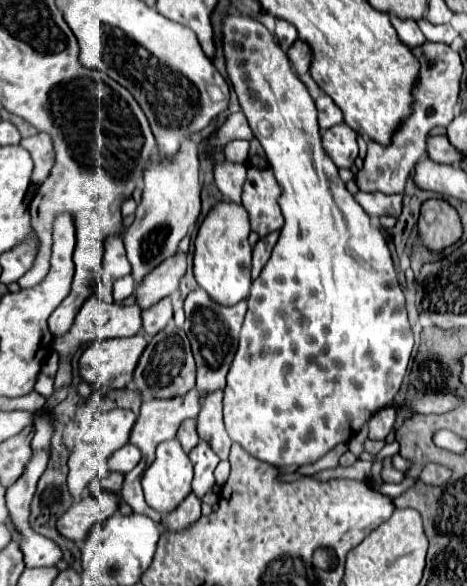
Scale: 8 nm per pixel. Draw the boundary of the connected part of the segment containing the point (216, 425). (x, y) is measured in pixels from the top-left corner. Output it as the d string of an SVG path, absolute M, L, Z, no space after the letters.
M215 391L205 397L201 413L197 417L197 435L199 435L199 439L203 439L205 443L211 445L211 449L215 451L215 455L219 459L227 459L231 439L223 427L221 399L223 399L221 391Z

